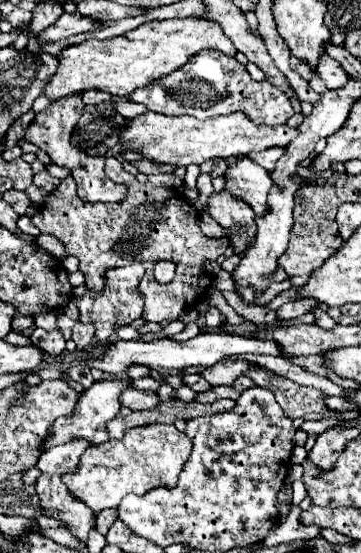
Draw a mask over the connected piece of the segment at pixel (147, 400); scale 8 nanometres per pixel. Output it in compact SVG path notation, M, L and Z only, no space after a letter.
M127 389L121 395L121 403L129 407L131 411L141 411L141 409L155 409L155 405L161 403L159 395L155 391L139 391L139 389Z

